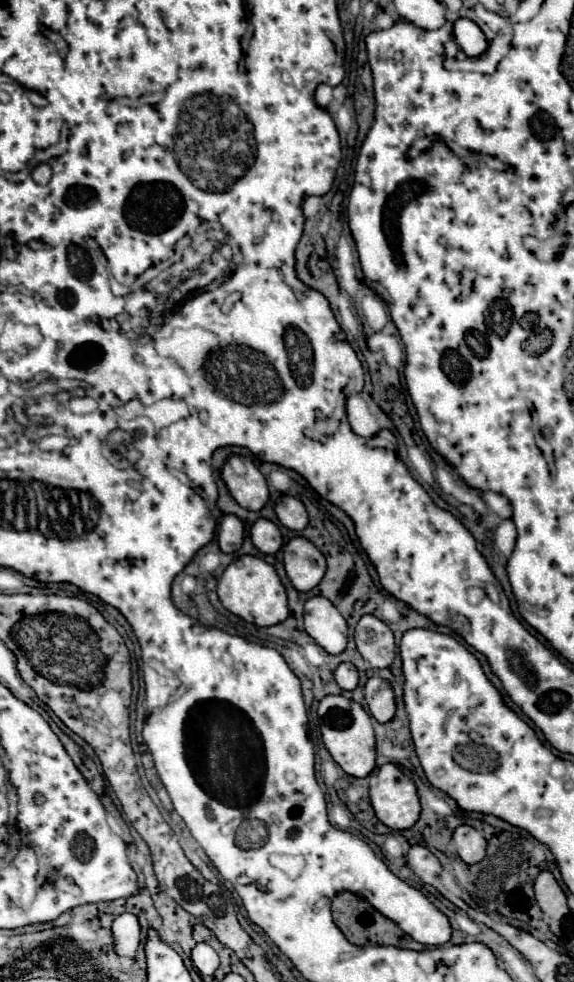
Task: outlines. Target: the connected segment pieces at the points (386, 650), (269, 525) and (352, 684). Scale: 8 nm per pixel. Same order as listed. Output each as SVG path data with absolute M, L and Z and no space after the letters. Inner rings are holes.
M363 615L355 627L355 643L365 661L375 669L389 667L395 659L395 637L387 623L375 615Z
M257 519L251 527L251 541L261 553L277 553L283 545L279 527L269 519Z
M341 663L335 671L335 681L341 689L345 691L353 691L359 683L359 675L357 675L357 669L353 663Z

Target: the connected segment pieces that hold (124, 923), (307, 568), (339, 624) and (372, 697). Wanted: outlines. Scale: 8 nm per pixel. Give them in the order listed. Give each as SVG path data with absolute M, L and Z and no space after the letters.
M123 913L113 921L113 935L115 935L115 949L121 957L133 957L139 945L141 929L139 921L133 913Z
M293 537L283 551L285 571L297 591L311 591L321 583L327 563L323 553L305 537Z
M321 595L305 603L305 631L331 655L347 647L347 623L337 607Z
M371 677L365 685L365 701L369 705L371 715L379 723L387 723L395 715L395 693L391 683L381 677Z

